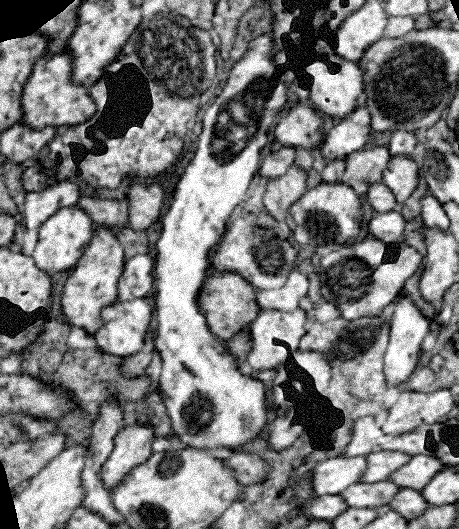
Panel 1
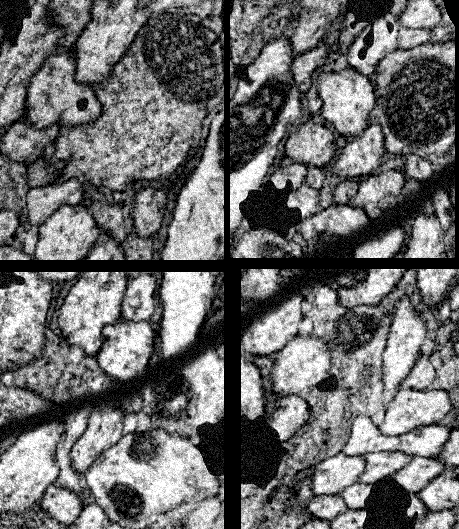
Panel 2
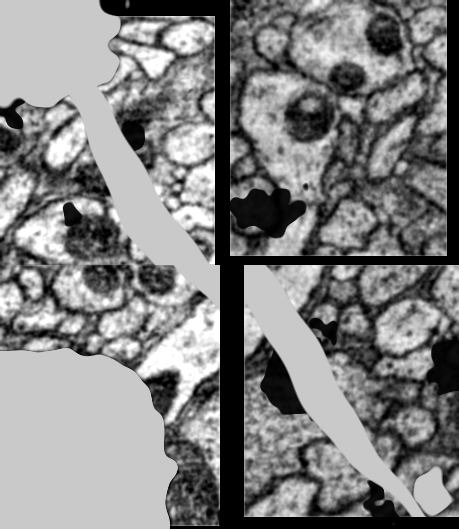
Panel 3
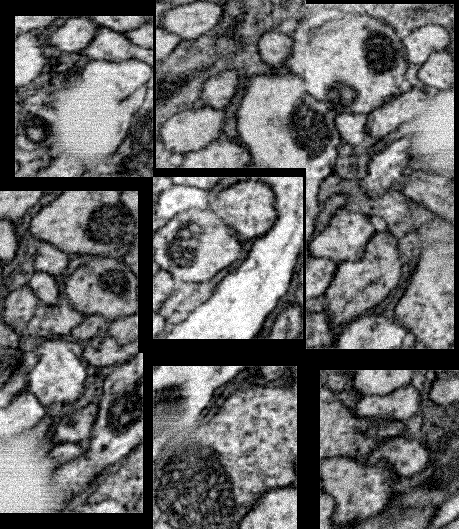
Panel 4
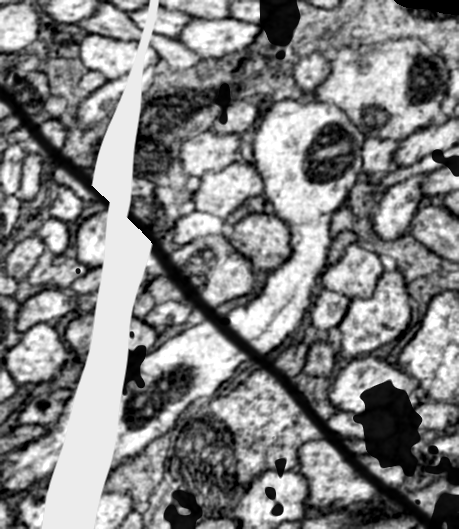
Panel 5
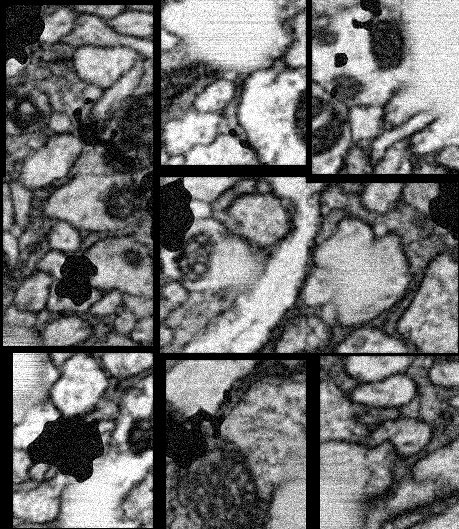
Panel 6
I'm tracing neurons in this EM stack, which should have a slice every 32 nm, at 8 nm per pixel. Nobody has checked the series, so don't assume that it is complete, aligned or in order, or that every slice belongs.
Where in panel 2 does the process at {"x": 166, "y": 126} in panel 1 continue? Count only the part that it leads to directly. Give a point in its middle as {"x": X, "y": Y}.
{"x": 157, "y": 93}

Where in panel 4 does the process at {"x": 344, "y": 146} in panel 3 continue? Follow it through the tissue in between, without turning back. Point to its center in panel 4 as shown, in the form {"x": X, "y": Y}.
{"x": 346, "y": 169}

